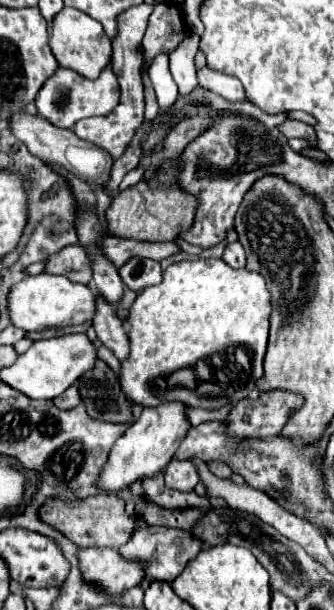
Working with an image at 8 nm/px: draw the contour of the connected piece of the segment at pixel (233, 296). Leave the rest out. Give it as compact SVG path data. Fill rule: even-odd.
M222 259L180 261L164 271L160 285L138 293L128 311L130 355L120 365L120 389L132 405L156 407L160 403L178 401L186 407L220 409L244 399L256 389L256 381L264 377L264 353L270 325L270 295L260 273L248 269L232 269Z

